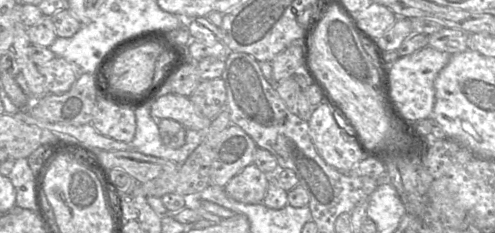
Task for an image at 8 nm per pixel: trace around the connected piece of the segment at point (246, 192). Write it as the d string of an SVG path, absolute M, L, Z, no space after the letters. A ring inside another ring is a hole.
M255 164L248 165L224 186L233 199L248 204L262 203L269 183L269 175Z

